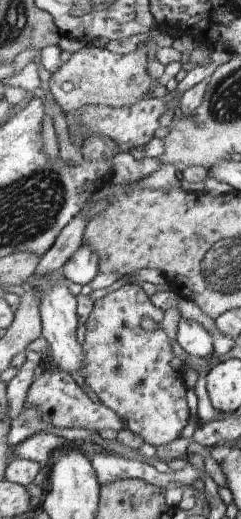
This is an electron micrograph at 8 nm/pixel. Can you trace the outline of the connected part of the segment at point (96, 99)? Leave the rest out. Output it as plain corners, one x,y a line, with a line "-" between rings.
88,44
73,53
56,73
51,73
50,92
63,112
81,108
85,104
130,107
135,102
147,99
147,92
158,84
147,74
147,61
149,54
141,48
122,55
109,48

